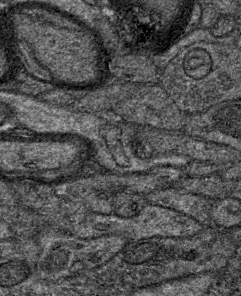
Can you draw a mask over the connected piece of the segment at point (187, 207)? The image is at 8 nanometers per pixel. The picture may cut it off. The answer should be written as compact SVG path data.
M167 186L145 195L147 203L170 208L189 217L202 225L210 224L212 200L190 193L176 186Z

